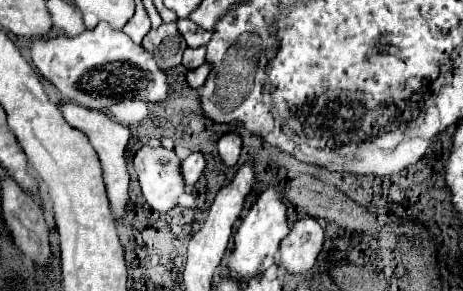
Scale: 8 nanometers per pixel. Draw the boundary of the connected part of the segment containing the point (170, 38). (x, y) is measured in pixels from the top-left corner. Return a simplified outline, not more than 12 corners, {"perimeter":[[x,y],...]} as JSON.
{"perimeter":[[163,23],[145,35],[147,49],[159,49],[157,63],[171,69],[187,49],[175,23]]}

